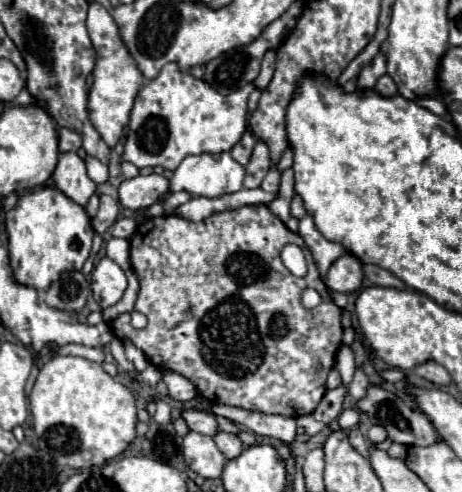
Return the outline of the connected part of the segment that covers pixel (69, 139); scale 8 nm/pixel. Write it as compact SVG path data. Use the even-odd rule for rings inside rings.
M61 129L61 131L59 131L59 151L61 151L61 153L65 153L65 151L77 153L79 149L81 149L81 137L79 137L75 131Z

